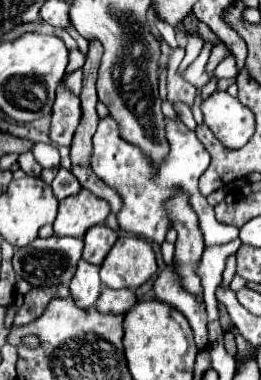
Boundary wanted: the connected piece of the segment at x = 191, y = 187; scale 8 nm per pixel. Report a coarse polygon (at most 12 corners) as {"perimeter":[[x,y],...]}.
{"perimeter":[[180,116],[160,166],[100,118],[90,168],[122,196],[120,226],[162,244],[186,190],[206,246],[238,238],[198,190],[210,166]]}

